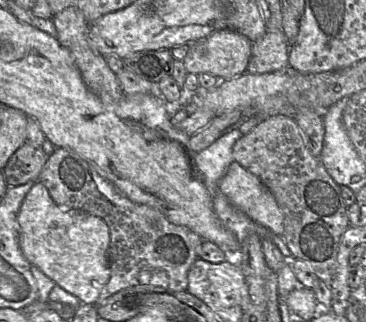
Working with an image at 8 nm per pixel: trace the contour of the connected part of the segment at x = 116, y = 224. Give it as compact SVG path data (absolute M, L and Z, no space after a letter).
M56 148L49 156L39 180L62 209L82 211L102 218L110 232L109 281L96 305L132 286L150 285L172 292L186 291L188 272L199 258L204 240L185 226L171 223L160 211L128 199L117 186L76 152Z

